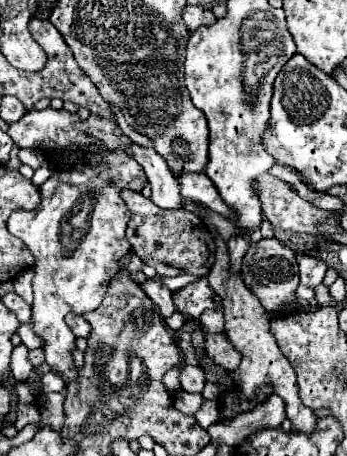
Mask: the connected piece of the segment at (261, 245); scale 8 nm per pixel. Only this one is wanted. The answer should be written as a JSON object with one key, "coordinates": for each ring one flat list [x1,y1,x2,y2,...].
{"coordinates":[[262,238,260,242,250,244,250,248,248,248,248,252,242,260,240,276,246,284,246,288,260,300,260,304,264,306,266,312,276,312,284,304,306,306,304,302,298,302,296,296,294,296,294,292,298,288,298,282,300,282,296,254,276,238]]}

